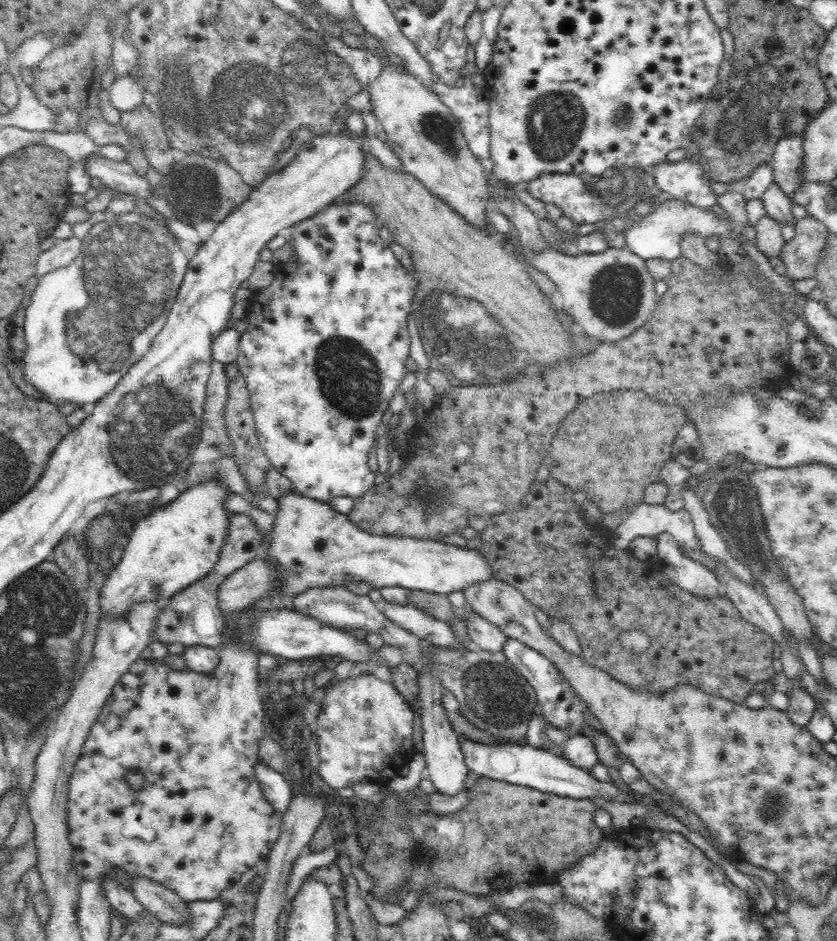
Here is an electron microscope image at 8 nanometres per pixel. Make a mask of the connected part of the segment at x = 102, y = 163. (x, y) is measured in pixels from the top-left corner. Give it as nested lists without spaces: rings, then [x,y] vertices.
[[[98,155],[96,158],[87,157],[83,162],[85,172],[91,179],[98,179],[102,186],[106,185],[114,192],[127,193],[146,202],[151,199],[152,187],[146,181],[146,176],[138,176],[128,161],[115,161]]]

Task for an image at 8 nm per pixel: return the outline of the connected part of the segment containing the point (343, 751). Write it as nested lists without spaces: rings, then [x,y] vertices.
[[[372,673],[360,674],[360,676],[347,677],[339,680],[334,685],[330,685],[326,688],[327,693],[321,702],[321,711],[318,713],[318,729],[316,731],[318,740],[318,754],[320,756],[319,773],[326,784],[331,788],[346,788],[352,787],[356,782],[360,780],[370,780],[378,785],[382,785],[387,778],[397,775],[399,769],[406,765],[407,762],[412,758],[412,755],[416,752],[413,743],[413,720],[414,714],[412,708],[410,708],[409,702],[398,692],[398,689],[394,688],[394,685],[390,682],[385,682],[377,678]]]

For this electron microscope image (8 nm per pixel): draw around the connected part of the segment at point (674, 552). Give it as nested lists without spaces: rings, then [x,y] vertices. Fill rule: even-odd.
[[[669,532],[657,536],[657,558],[662,562],[663,575],[670,583],[701,599],[726,597],[716,575],[706,565],[688,558]]]

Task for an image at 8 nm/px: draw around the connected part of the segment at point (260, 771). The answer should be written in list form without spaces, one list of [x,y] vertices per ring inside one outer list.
[[[258,762],[256,768],[256,779],[260,783],[260,788],[264,793],[264,797],[277,811],[286,812],[292,800],[292,788],[282,773],[266,766],[263,762]]]

